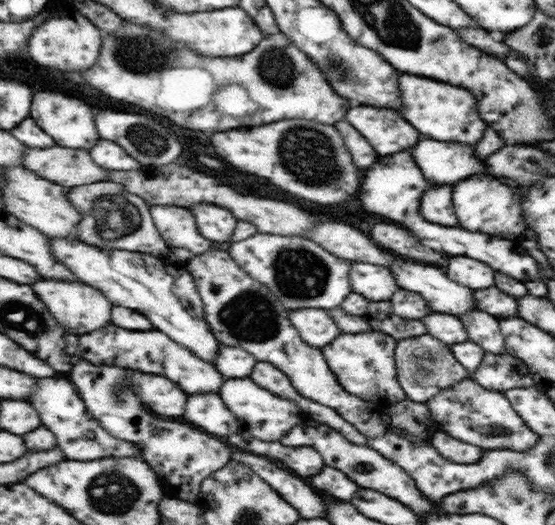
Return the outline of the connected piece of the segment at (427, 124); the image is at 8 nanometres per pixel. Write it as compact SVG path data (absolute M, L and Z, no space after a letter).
M405 73L400 78L400 89L403 102L400 112L424 137L471 147L481 141L488 125L477 112L477 98L473 92L439 80Z

